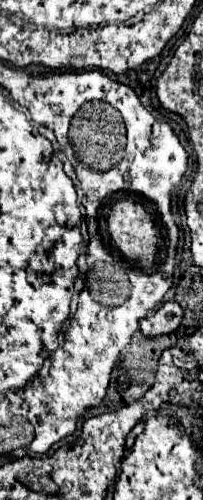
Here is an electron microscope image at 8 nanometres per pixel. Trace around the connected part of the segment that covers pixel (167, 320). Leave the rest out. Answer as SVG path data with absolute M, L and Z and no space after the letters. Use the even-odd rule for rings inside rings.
M165 302L157 312L141 320L141 334L145 338L157 338L163 334L171 334L181 324L183 310L177 302Z

